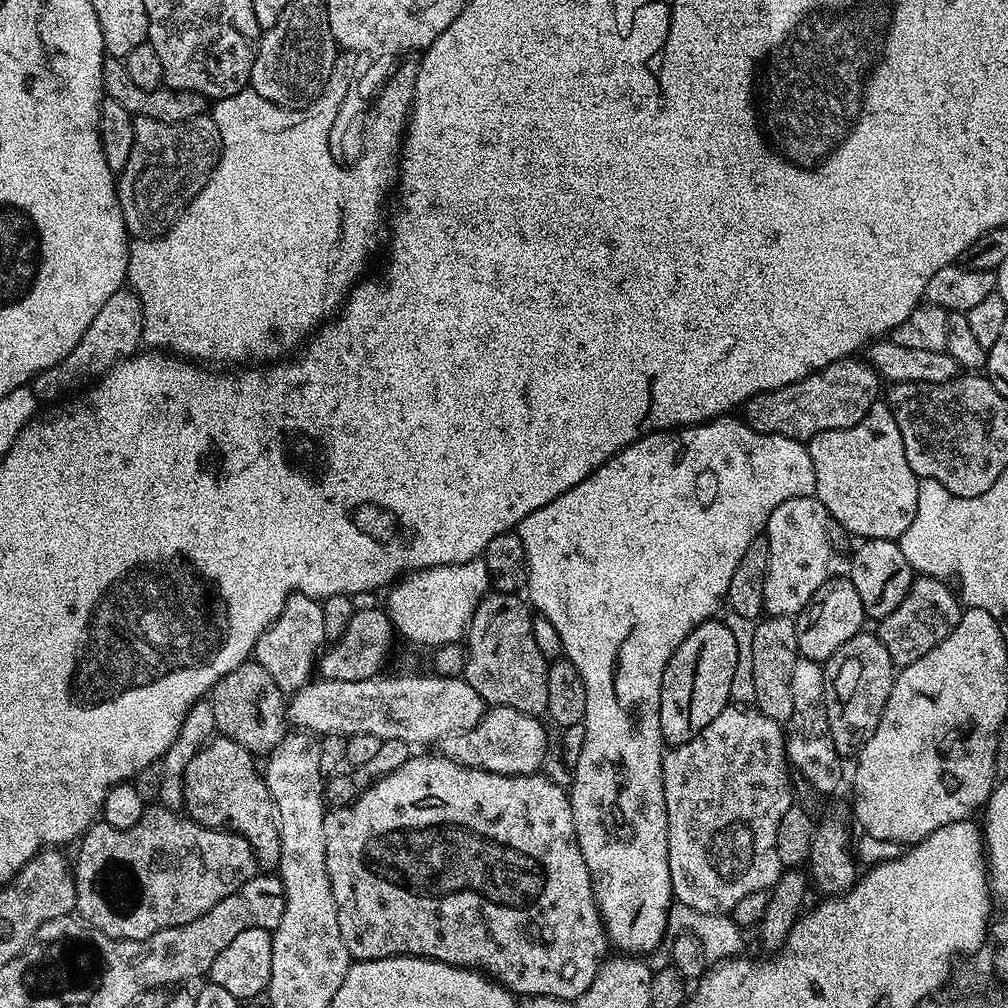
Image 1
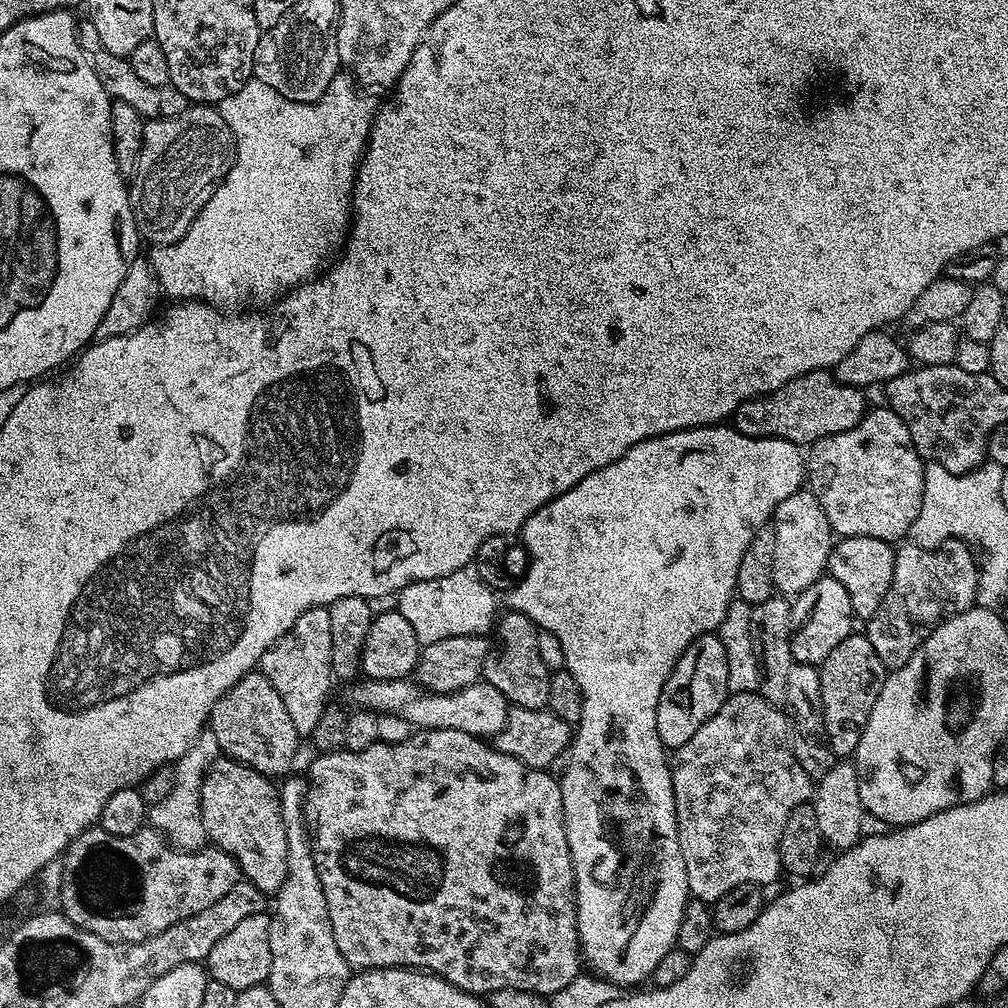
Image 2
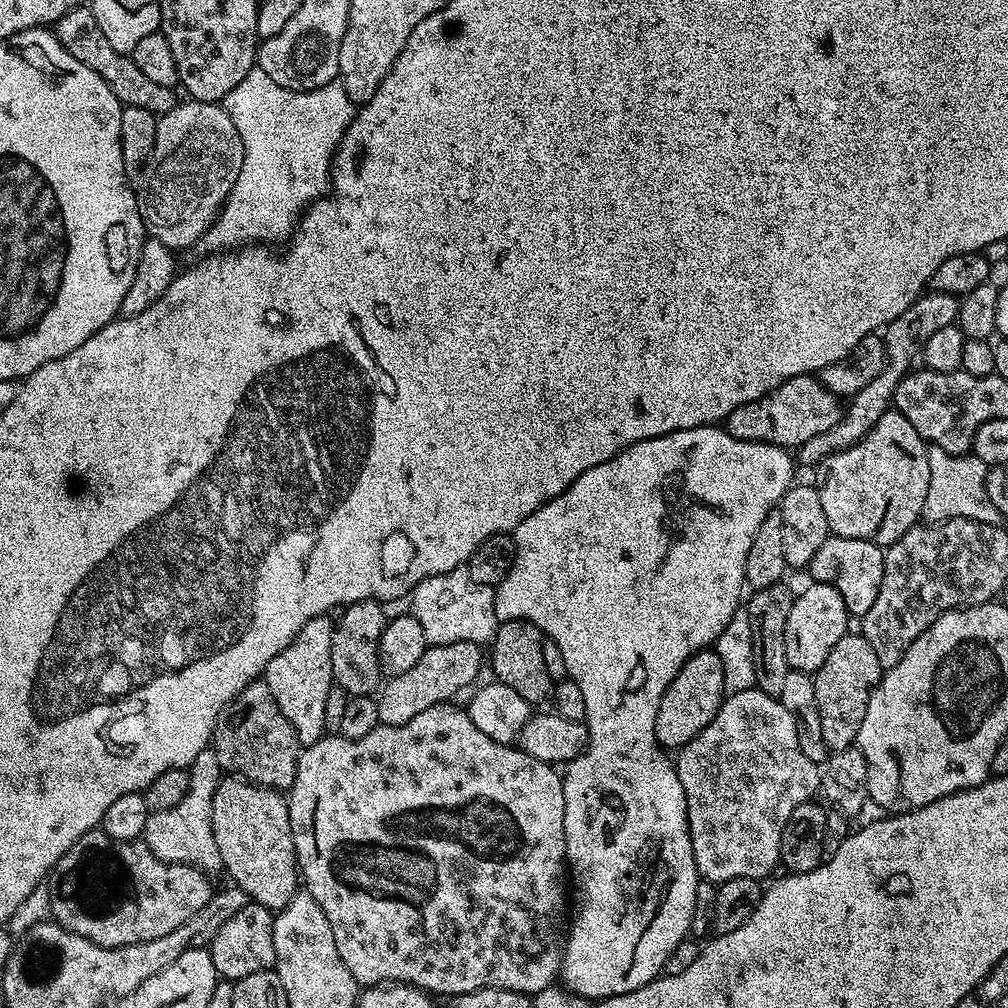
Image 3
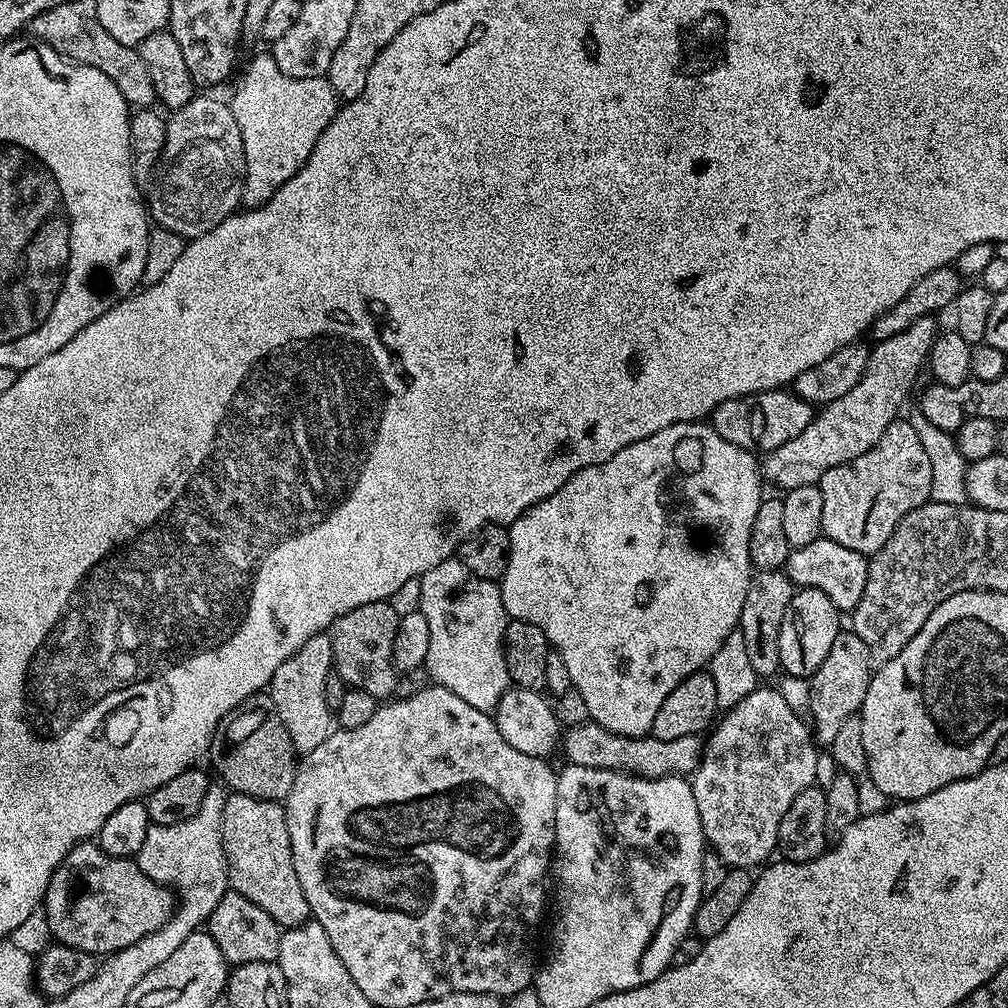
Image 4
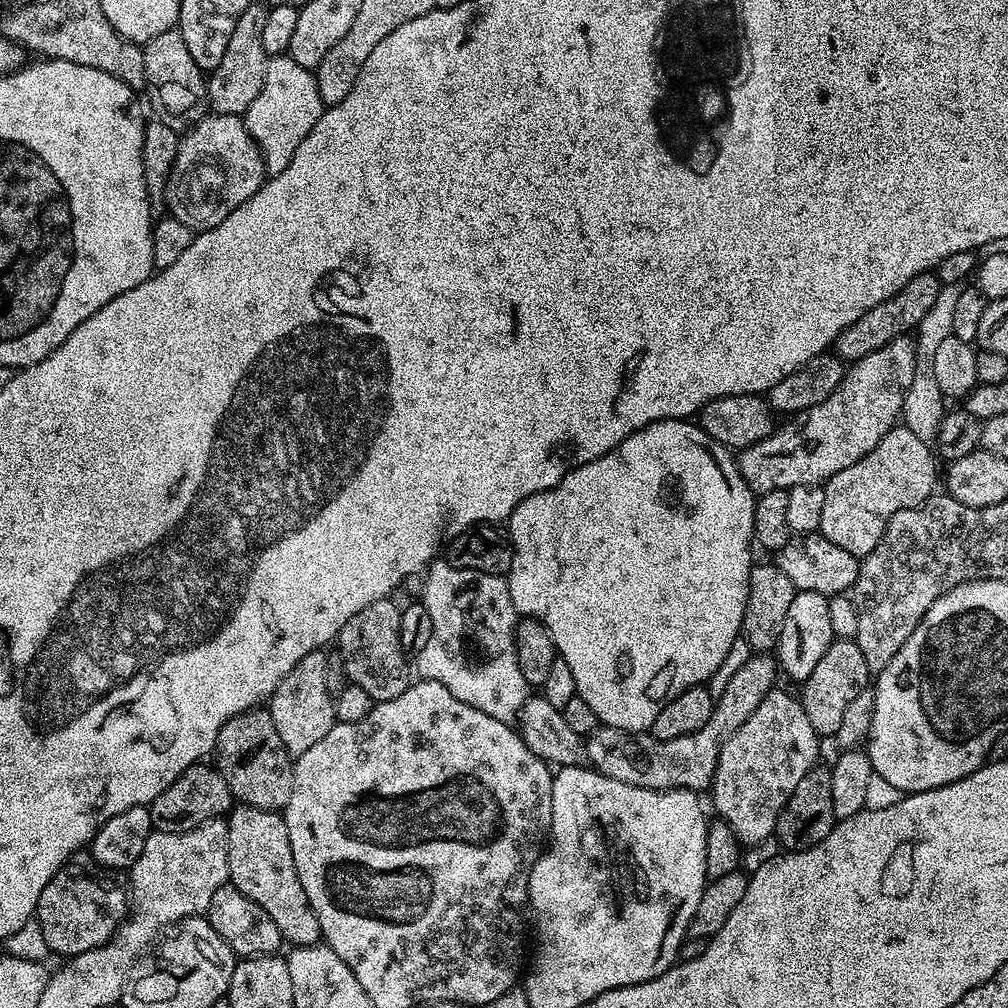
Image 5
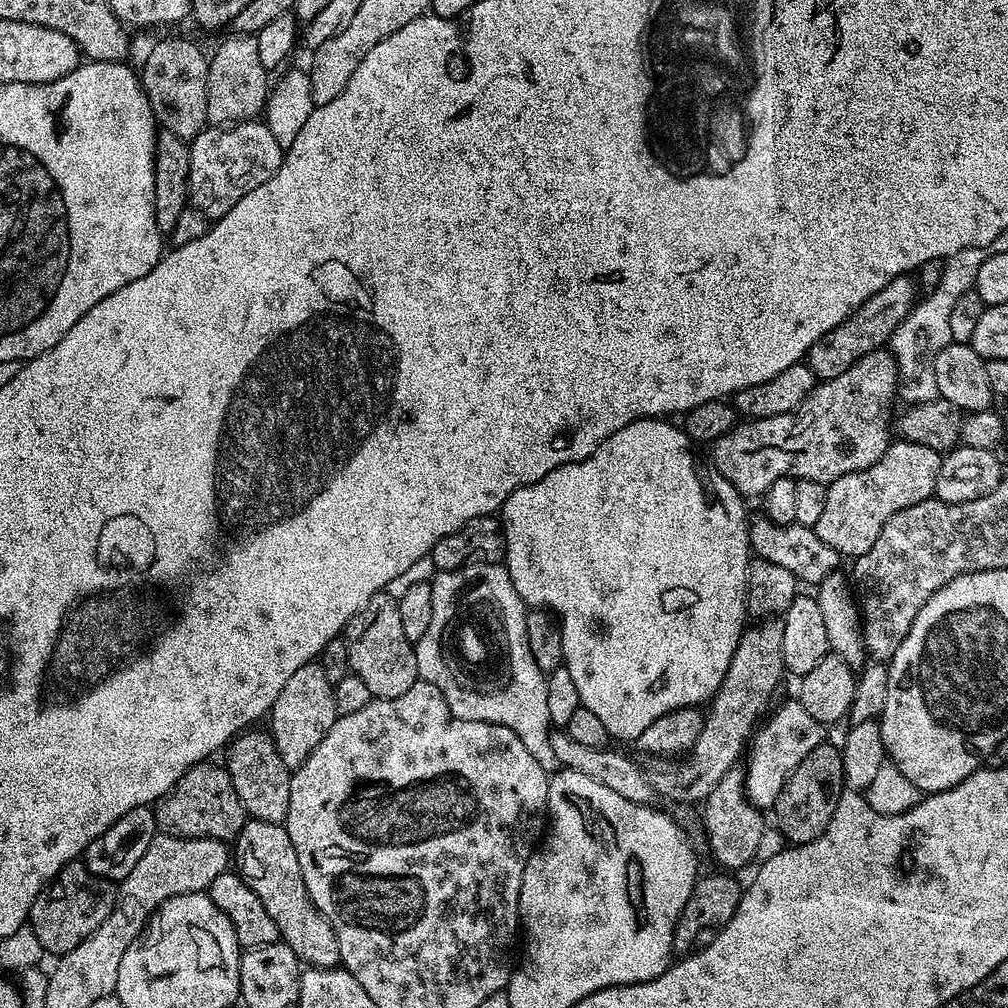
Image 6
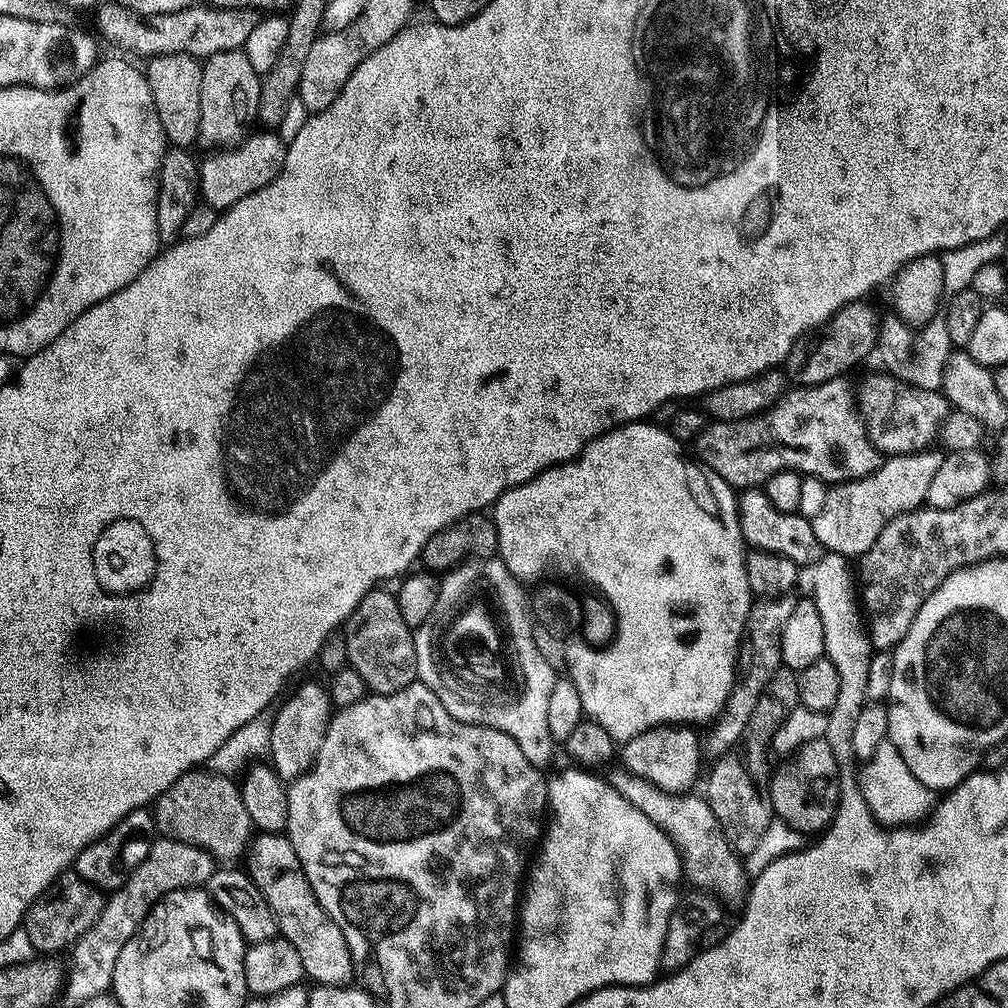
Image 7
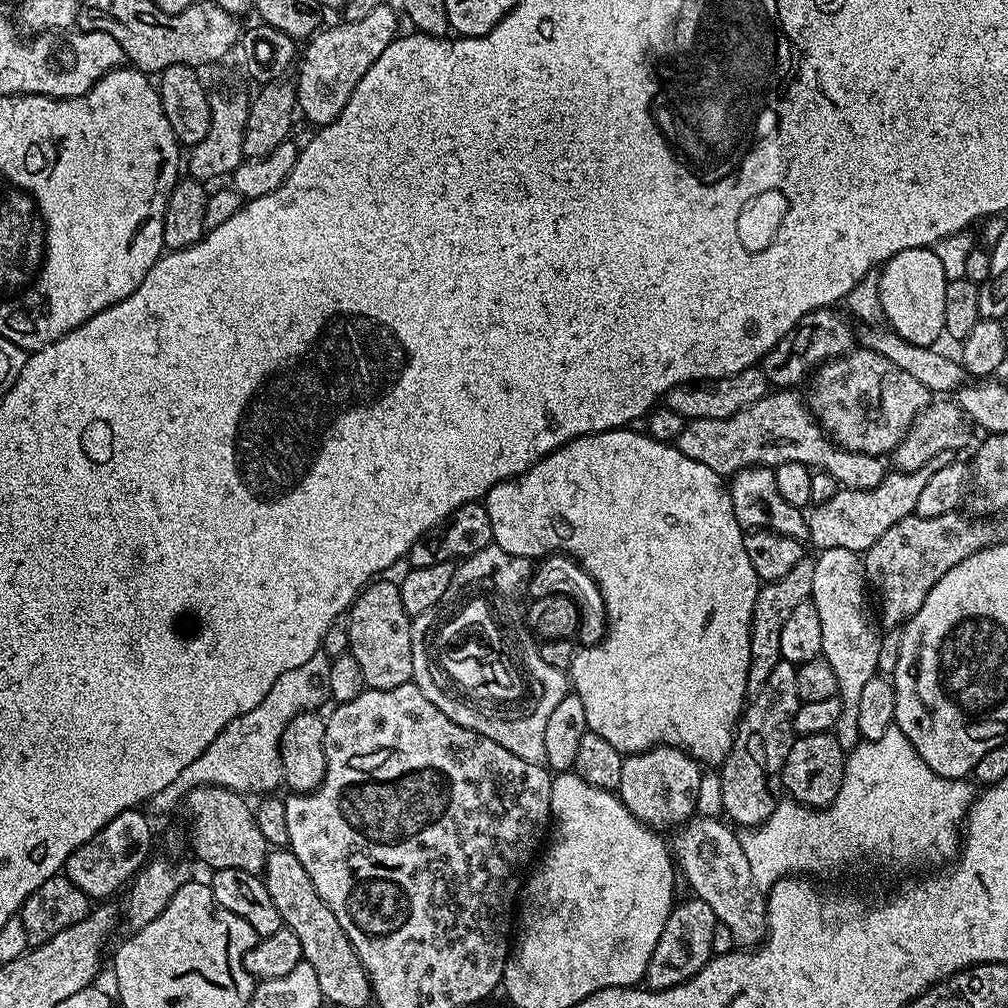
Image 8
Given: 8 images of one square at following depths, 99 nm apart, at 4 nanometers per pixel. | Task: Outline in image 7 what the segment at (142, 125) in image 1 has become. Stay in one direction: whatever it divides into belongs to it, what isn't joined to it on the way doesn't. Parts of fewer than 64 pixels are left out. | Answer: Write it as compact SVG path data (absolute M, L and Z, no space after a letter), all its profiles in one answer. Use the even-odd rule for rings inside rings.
M260 130L249 135L247 140L227 150L208 154L205 160L199 161L200 195L203 203L217 210L226 210L234 206L242 198L254 194L254 190L262 190L284 169L284 159L288 153L285 141L272 130Z

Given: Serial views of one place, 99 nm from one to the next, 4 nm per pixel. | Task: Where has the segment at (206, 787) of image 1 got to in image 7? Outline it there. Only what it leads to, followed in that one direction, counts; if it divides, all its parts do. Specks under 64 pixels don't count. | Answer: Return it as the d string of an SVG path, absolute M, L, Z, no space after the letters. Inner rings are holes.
M278 832L257 835L247 849L247 860L248 877L256 883L258 890L262 890L262 898L266 898L270 910L274 910L279 935L290 942L294 950L298 950L305 977L316 984L351 985L354 980L354 965L346 946L346 938L342 938L342 930L338 930L334 918L330 918L330 914L326 914L326 910L318 902L287 835Z

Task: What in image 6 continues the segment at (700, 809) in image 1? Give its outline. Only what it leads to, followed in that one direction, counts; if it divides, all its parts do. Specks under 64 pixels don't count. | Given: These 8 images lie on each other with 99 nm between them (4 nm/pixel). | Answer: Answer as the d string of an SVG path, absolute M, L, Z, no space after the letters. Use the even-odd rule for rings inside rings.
M792 698L785 704L778 704L771 709L767 719L753 731L746 748L748 764L743 765L745 793L749 802L761 810L775 809L776 799L778 794L782 794L782 786L788 775L798 770L798 762L802 762L802 758L810 754L810 750L814 750L826 740L825 725L810 718L806 706L802 706L799 699Z

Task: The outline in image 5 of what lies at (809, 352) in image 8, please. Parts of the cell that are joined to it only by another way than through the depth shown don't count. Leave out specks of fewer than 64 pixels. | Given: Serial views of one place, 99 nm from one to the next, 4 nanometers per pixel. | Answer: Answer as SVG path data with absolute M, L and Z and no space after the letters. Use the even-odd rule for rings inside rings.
M935 271L923 272L910 278L908 285L898 294L878 302L874 310L866 310L866 314L862 314L858 322L854 322L846 330L842 330L842 334L838 334L834 345L835 355L845 362L861 360L866 358L866 354L874 354L874 350L882 350L882 346L894 342L894 338L909 335L919 326L922 318L926 318L930 306L934 306L934 302L938 299L941 287Z

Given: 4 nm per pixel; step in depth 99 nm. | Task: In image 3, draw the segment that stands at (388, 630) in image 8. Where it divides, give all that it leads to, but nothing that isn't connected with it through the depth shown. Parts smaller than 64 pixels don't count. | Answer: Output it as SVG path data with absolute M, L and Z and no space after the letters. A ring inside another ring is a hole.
M359 600L357 604L347 605L335 617L336 629L330 642L330 666L332 667L332 679L335 687L346 690L349 697L372 696L381 687L382 669L380 667L380 639L384 633L386 615L384 616L385 605L374 600Z

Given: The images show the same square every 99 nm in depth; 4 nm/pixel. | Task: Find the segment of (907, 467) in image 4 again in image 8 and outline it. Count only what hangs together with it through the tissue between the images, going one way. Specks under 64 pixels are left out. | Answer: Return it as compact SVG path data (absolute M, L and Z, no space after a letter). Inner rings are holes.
M953 453L938 454L938 458L930 458L926 466L913 472L889 471L876 488L840 488L834 498L826 498L826 502L815 505L807 513L810 544L816 550L837 548L861 554L867 552L874 542L878 542L878 538L882 538L882 534L886 534L886 530L890 530L890 526L894 526L894 522L902 522L902 518L915 513L918 497L926 487L926 482L930 482L930 477L937 470L942 470L942 466L953 463L953 460Z

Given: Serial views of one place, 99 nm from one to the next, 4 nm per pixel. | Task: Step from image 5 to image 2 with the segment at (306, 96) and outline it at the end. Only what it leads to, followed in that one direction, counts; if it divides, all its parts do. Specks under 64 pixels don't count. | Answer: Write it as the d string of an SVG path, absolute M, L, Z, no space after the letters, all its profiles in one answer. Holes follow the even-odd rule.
M338 74L330 82L327 90L320 95L319 100L311 104L303 104L297 100L285 100L282 94L278 94L278 90L266 86L266 82L253 78L244 83L242 90L238 90L234 94L230 94L230 98L220 101L218 110L230 126L230 130L236 139L236 161L227 179L227 183L232 184L232 188L236 192L217 191L214 199L206 202L206 206L200 211L198 218L194 218L190 230L186 230L186 234L182 238L178 238L178 242L161 244L151 249L150 263L160 283L161 293L165 297L176 296L172 298L180 302L197 299L213 306L224 306L224 303L236 304L243 292L248 296L273 296L272 298L276 298L295 288L296 285L313 279L321 271L320 263L335 248L337 251L343 245L350 227L352 185L356 182L356 169L361 156L364 155L364 146L352 144L352 140L348 140L348 136L360 136L364 145L367 144L368 131L372 128L372 118L376 115L378 107L377 101L360 100L355 87L357 88L357 85L351 75Z

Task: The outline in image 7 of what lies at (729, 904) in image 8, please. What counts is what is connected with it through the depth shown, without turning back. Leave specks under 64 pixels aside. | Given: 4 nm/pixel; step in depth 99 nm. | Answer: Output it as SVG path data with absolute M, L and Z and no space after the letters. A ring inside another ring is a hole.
M622 766L613 767L607 773L606 779L614 790L618 790L618 794L622 794L622 798L626 798L626 802L630 802L630 806L638 806L638 810L642 810L642 814L646 814L646 818L654 822L654 826L658 826L672 839L672 845L680 855L680 866L687 883L689 880L699 891L711 893L725 905L736 903L739 905L747 897L750 877L746 871L745 861L730 846L718 818L714 818L714 810L710 810L707 799L703 795L663 792L662 789L638 778L632 772L627 772Z

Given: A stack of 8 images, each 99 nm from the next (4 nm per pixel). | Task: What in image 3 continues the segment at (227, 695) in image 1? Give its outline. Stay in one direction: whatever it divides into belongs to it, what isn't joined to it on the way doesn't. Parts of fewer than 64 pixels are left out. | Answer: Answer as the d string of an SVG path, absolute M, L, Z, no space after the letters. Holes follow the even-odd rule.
M260 678L247 684L220 712L218 722L212 731L210 746L225 773L239 776L240 779L248 780L251 784L260 784L263 788L277 790L291 789L302 751L302 745L294 734L294 726L286 722L286 714L278 710L278 702L274 702L274 694L270 694L270 686L266 686Z

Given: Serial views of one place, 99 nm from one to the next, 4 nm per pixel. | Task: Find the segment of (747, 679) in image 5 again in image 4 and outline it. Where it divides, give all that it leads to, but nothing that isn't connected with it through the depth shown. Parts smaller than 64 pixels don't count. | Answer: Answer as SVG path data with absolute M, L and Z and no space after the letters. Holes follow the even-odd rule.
M579 724L567 729L562 736L562 752L565 761L597 770L623 772L625 776L639 776L641 780L665 778L688 778L696 771L704 758L705 741L700 736L659 740L651 734L646 736L619 736L601 724Z

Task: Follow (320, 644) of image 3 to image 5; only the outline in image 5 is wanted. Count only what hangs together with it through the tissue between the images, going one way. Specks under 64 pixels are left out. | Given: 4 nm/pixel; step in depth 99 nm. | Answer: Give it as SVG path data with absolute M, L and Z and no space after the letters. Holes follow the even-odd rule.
M323 651L306 654L306 658L302 658L302 662L298 662L298 666L294 666L294 670L290 670L290 674L286 674L286 678L282 678L282 682L278 682L278 686L272 691L267 710L274 718L274 730L278 730L282 746L286 746L289 756L293 758L306 754L310 746L322 742L322 738L326 738L326 734L330 734L330 730L337 724L332 705L334 697L326 690L327 665L328 656Z

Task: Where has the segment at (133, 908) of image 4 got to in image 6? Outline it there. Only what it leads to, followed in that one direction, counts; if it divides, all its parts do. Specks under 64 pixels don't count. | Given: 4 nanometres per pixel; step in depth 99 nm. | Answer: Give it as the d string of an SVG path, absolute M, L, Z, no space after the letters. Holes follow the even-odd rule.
M73 862L66 865L38 894L28 915L28 923L32 925L34 934L38 934L38 942L42 942L45 953L52 955L53 952L53 957L59 958L74 950L78 942L90 938L90 934L106 922L115 901L113 881L99 880L88 873L88 867L82 862Z

